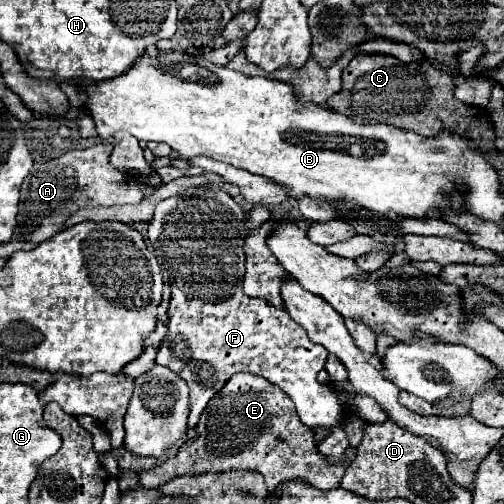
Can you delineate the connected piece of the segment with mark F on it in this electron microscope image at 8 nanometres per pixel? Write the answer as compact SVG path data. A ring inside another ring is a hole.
M172 284L172 294L170 294L170 306L166 312L166 326L168 334L162 338L156 354L156 364L172 368L172 372L180 374L184 380L188 380L190 386L190 416L188 416L188 426L194 428L198 424L198 418L202 410L206 408L208 400L230 380L232 374L236 372L250 372L264 376L268 382L276 384L286 396L292 398L296 404L300 420L310 426L326 426L332 428L330 436L318 444L318 450L322 456L326 456L328 462L338 464L344 460L344 452L348 450L348 440L346 434L342 432L342 406L334 396L334 390L329 385L314 384L314 378L318 372L324 368L324 358L326 350L322 350L318 344L312 344L306 338L306 332L302 326L298 326L288 312L270 306L266 300L254 300L242 292L242 284L228 284L228 288L220 288L220 296L204 296L204 292L196 292L196 288L184 288L184 284Z

